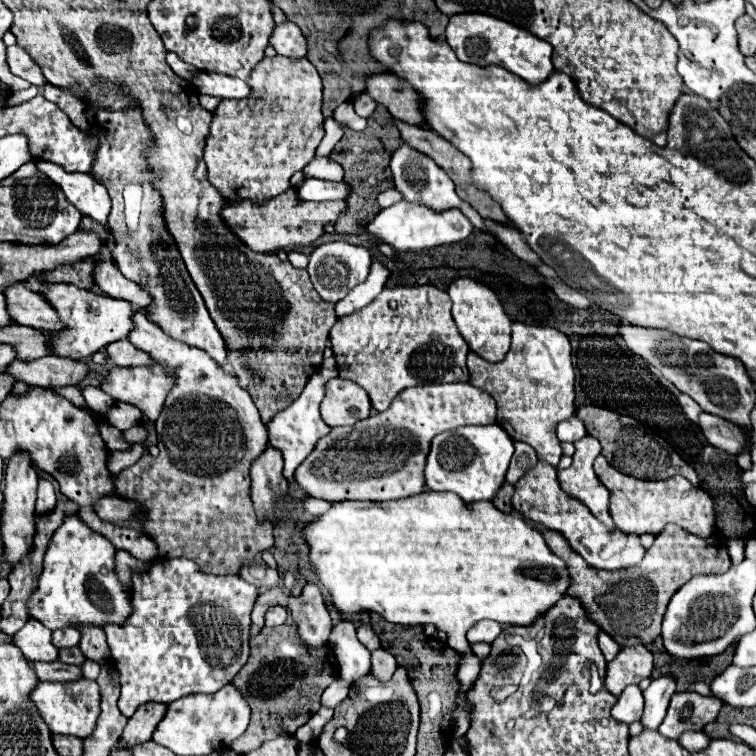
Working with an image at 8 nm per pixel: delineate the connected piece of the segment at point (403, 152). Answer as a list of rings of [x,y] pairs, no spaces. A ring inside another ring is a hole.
[[[407,144],[397,148],[395,154],[391,156],[391,172],[393,172],[395,190],[399,190],[407,202],[425,204],[435,212],[443,212],[447,208],[459,208],[463,212],[475,212],[469,204],[465,204],[455,194],[455,184],[451,182],[451,178],[433,160],[427,160],[427,156],[423,156],[421,152],[415,152],[413,148],[407,148]]]

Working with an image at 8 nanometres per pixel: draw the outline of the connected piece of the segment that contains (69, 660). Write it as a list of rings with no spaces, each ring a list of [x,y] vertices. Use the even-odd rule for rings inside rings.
[[[73,646],[73,648],[61,648],[59,660],[65,664],[81,664],[85,660],[85,656],[81,654],[81,650],[77,646]]]

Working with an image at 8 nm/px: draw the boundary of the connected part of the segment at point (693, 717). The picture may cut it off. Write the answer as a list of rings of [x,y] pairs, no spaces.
[[[677,692],[671,698],[665,720],[659,726],[659,734],[669,740],[679,740],[681,734],[691,730],[703,730],[705,724],[717,720],[723,702],[713,696],[701,696],[695,692]]]

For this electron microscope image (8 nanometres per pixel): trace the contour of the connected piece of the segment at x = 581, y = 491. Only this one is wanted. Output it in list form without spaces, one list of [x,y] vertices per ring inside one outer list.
[[[585,436],[575,442],[575,448],[573,464],[567,470],[557,472],[561,488],[567,492],[567,496],[583,502],[591,514],[607,528],[615,528],[609,514],[609,490],[601,484],[593,470],[593,460],[601,452],[599,440]]]

